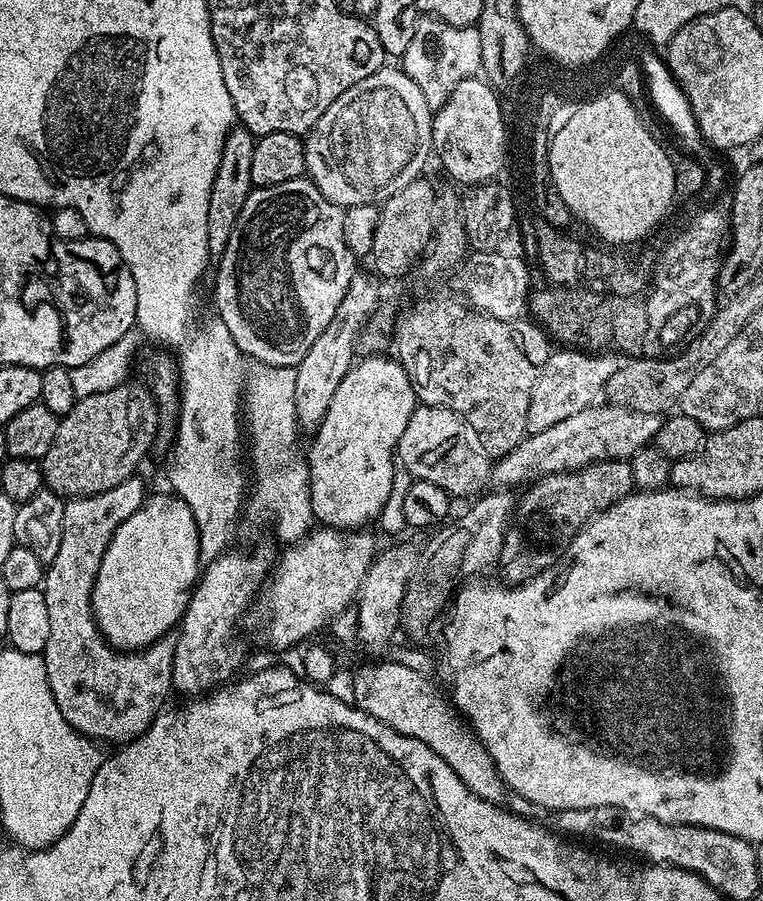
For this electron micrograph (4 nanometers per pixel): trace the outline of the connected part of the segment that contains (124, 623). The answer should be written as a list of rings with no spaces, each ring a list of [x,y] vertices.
[[[160,492],[157,496],[149,495],[144,505],[134,510],[118,530],[114,530],[106,546],[106,554],[102,554],[102,566],[98,566],[92,591],[92,613],[98,630],[117,650],[135,652],[149,648],[158,638],[169,635],[183,620],[188,598],[201,573],[199,530],[190,506],[175,494],[167,496]]]

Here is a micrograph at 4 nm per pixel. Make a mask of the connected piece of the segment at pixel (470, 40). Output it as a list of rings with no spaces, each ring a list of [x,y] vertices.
[[[421,15],[418,26],[414,29],[414,39],[402,57],[402,71],[418,82],[418,90],[433,108],[441,108],[454,94],[454,86],[466,78],[480,72],[482,62],[482,45],[478,39],[478,30],[473,26],[450,26],[450,22],[442,22],[437,16]]]

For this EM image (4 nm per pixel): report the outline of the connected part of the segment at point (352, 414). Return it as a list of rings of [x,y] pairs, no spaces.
[[[368,354],[363,357],[365,360],[360,358],[353,363],[352,369],[346,374],[346,378],[342,378],[342,382],[338,382],[338,390],[334,393],[334,398],[330,398],[330,410],[326,410],[326,418],[322,418],[318,430],[311,437],[312,449],[306,452],[306,461],[309,466],[309,488],[312,495],[313,514],[321,525],[329,528],[363,529],[368,526],[371,520],[373,523],[379,517],[382,506],[386,506],[386,498],[390,498],[394,474],[398,471],[397,465],[394,463],[396,447],[402,438],[402,430],[406,430],[406,422],[410,422],[410,414],[418,406],[418,393],[412,387],[410,378],[404,367],[401,366],[400,361],[395,358],[387,360],[386,357],[387,355],[384,354]]]

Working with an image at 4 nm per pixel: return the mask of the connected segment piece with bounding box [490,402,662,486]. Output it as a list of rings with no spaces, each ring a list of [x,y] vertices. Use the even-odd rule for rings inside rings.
[[[597,402],[591,408],[578,410],[578,414],[557,422],[547,430],[525,435],[517,448],[499,457],[491,465],[491,483],[512,486],[508,484],[520,484],[523,480],[535,482],[541,476],[573,472],[576,468],[599,460],[628,461],[638,450],[649,447],[655,441],[661,423],[661,417],[654,413],[638,413],[609,402]]]

